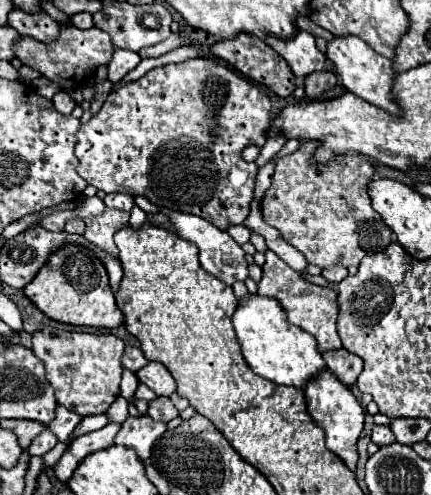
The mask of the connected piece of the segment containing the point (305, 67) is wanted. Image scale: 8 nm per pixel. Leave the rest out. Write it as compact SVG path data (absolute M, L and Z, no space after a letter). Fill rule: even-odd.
M299 31L295 37L279 39L279 37L265 37L265 43L273 47L293 69L295 77L303 79L315 71L325 69L325 55L317 49L315 37L307 31Z

